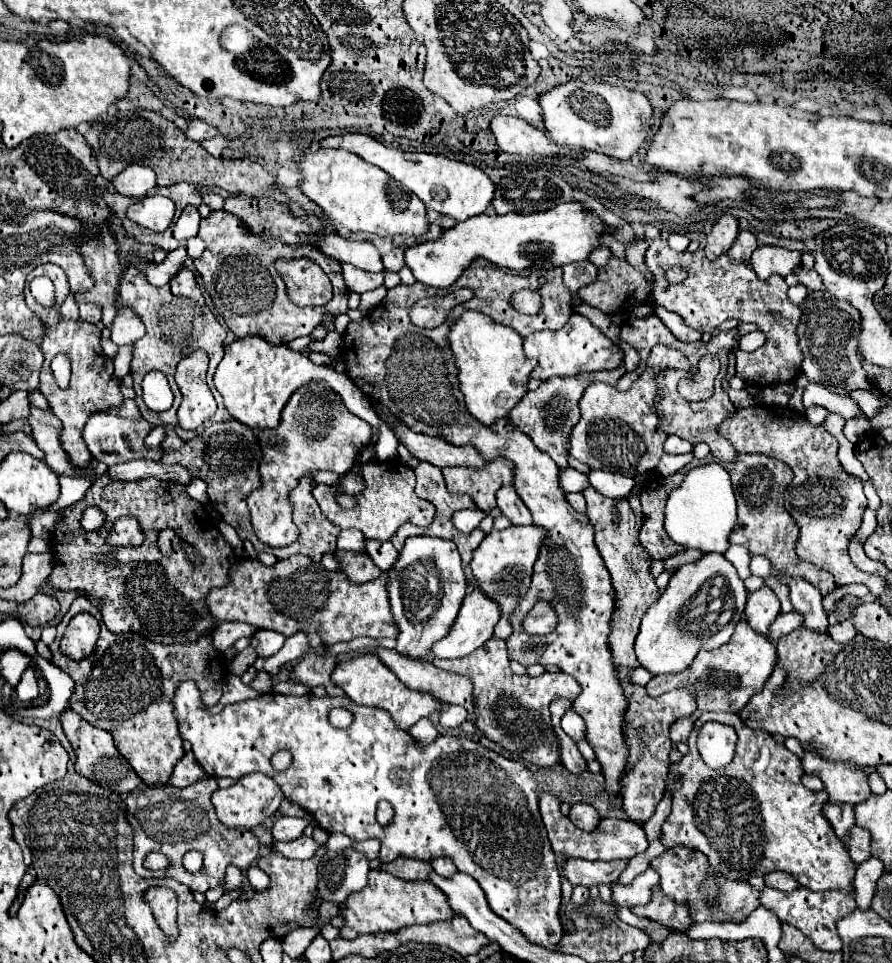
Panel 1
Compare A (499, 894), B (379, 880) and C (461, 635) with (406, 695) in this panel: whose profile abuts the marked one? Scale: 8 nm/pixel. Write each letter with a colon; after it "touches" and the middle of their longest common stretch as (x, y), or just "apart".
A: touches (378, 708)
B: apart
C: apart

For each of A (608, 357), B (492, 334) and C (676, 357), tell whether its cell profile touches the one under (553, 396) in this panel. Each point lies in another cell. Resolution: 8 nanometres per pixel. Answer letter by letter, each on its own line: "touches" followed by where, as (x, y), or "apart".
A: touches (583, 372)
B: touches (517, 404)
C: touches (579, 410)

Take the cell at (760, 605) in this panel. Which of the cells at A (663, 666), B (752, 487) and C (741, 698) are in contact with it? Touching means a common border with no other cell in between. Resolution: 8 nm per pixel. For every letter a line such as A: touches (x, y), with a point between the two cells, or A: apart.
A: touches (745, 606)
B: touches (775, 594)
C: touches (754, 629)

